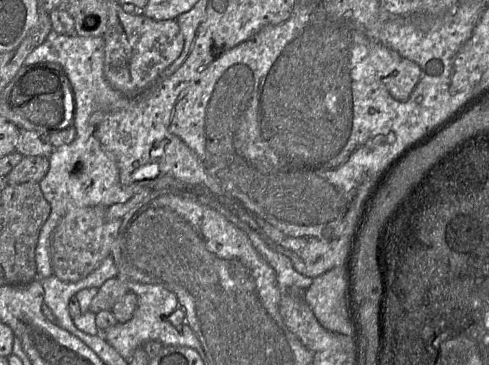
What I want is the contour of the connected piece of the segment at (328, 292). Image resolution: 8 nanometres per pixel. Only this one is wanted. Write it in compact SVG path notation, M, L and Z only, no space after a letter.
M347 264L313 279L305 292L305 300L326 330L355 336L349 292L350 274Z

